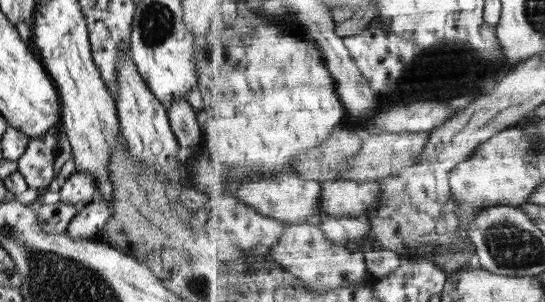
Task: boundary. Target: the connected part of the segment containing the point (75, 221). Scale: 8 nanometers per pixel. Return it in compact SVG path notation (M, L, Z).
M111 198L91 200L87 205L78 208L77 213L66 226L66 234L77 240L94 239L110 216L112 216Z

